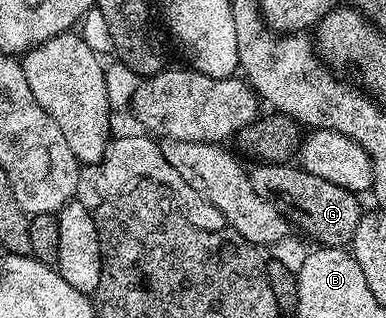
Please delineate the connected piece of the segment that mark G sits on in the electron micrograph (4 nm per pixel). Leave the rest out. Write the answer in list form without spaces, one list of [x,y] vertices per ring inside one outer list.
[[[259,163],[250,170],[253,191],[261,195],[281,215],[323,247],[350,246],[353,235],[357,231],[357,223],[362,219],[365,209],[359,206],[360,198],[350,193],[345,187],[337,187],[337,183],[329,183],[325,179],[317,179],[317,175],[309,175],[295,163]]]

